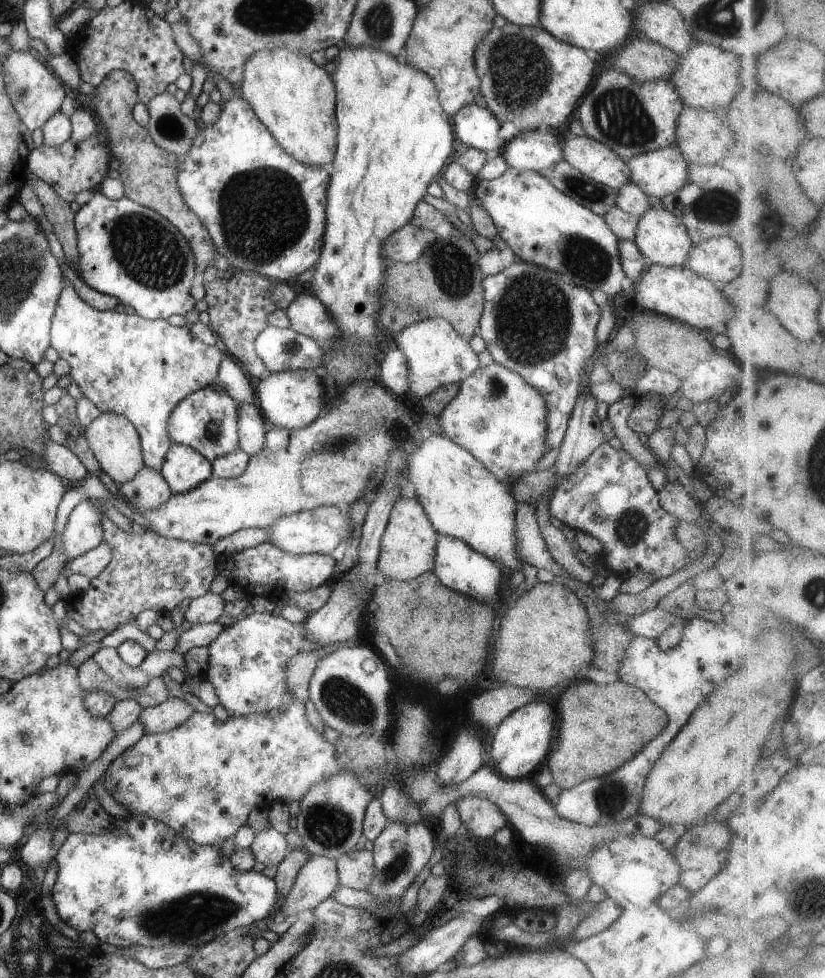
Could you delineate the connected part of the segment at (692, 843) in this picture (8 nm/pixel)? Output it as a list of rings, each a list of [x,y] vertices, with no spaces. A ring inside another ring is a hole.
[[[706,820],[704,824],[697,824],[688,830],[683,830],[676,846],[672,849],[676,862],[680,864],[681,886],[694,894],[709,880],[720,874],[730,854],[730,840],[732,840],[732,832],[725,821]]]

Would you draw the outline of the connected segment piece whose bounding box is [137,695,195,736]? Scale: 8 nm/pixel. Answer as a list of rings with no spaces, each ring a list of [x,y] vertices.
[[[171,695],[170,700],[166,700],[160,706],[144,708],[142,714],[138,716],[137,722],[144,726],[144,736],[146,734],[160,734],[180,726],[194,712],[192,704]]]

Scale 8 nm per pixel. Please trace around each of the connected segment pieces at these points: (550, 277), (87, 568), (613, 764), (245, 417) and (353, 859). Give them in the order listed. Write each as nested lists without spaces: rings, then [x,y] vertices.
[[[510,261],[499,274],[482,279],[484,296],[483,313],[478,325],[478,334],[484,339],[494,363],[501,364],[520,374],[544,399],[548,424],[546,446],[558,449],[568,426],[568,420],[580,394],[580,376],[591,367],[599,348],[596,344],[596,330],[601,314],[591,291],[574,286],[561,274],[554,274],[545,268],[524,261]]]
[[[102,541],[96,548],[68,561],[64,568],[64,576],[69,577],[72,574],[84,574],[92,579],[100,574],[106,565],[112,560],[112,548]]]
[[[580,678],[574,683],[574,686],[565,687],[564,694],[558,702],[558,722],[556,734],[553,737],[551,751],[547,756],[546,765],[553,776],[553,783],[562,790],[570,790],[586,780],[593,778],[602,778],[618,770],[620,766],[626,764],[644,742],[650,742],[664,730],[666,724],[666,714],[655,701],[648,698],[643,690],[617,680],[616,685],[599,685],[594,681]]]
[[[240,404],[240,410],[238,410],[240,449],[248,456],[254,456],[264,448],[268,427],[268,423],[255,405]]]
[[[367,849],[352,850],[339,859],[335,859],[340,886],[354,890],[368,890],[374,880],[373,852]]]

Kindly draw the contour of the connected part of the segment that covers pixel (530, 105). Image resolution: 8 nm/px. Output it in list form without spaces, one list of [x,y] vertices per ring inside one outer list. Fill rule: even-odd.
[[[506,23],[503,27],[493,27],[476,46],[474,66],[480,78],[480,92],[487,108],[501,122],[512,122],[518,129],[531,131],[553,130],[564,126],[580,104],[580,100],[590,90],[596,78],[596,64],[586,50],[572,46],[568,42],[552,36],[540,26],[518,26]]]

